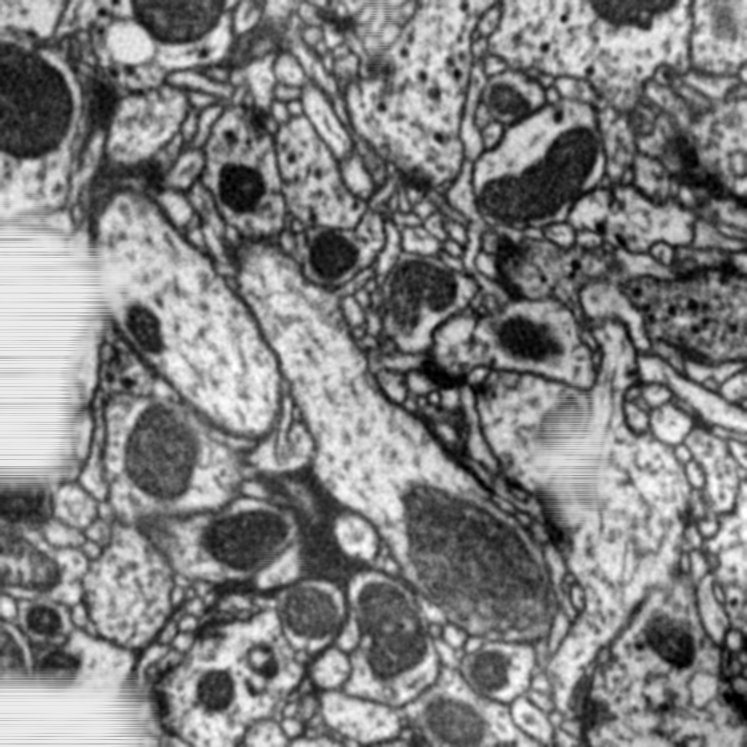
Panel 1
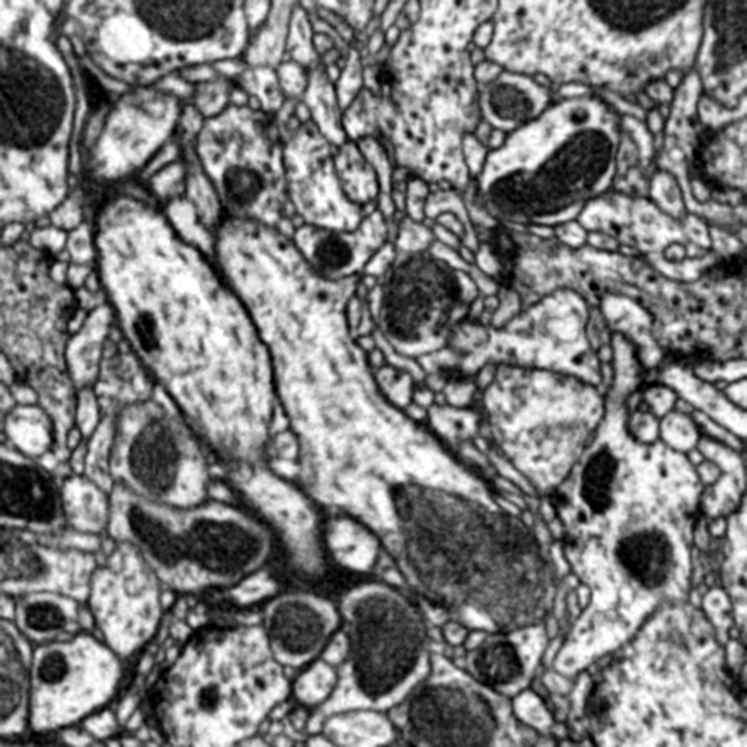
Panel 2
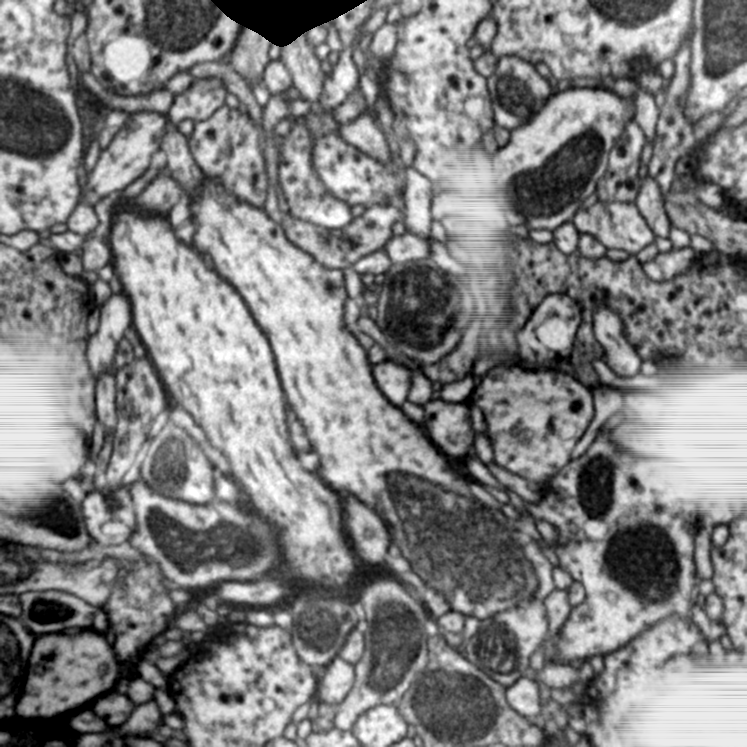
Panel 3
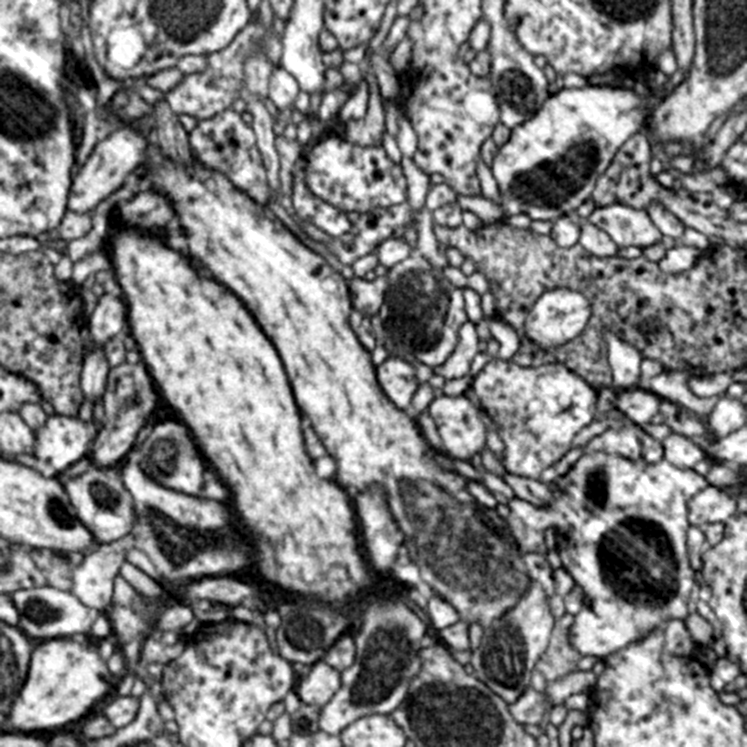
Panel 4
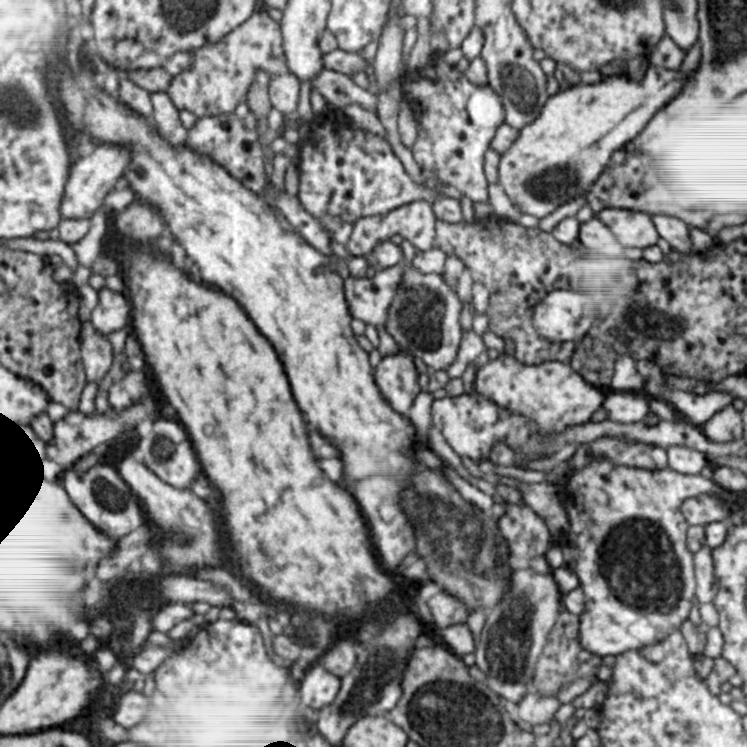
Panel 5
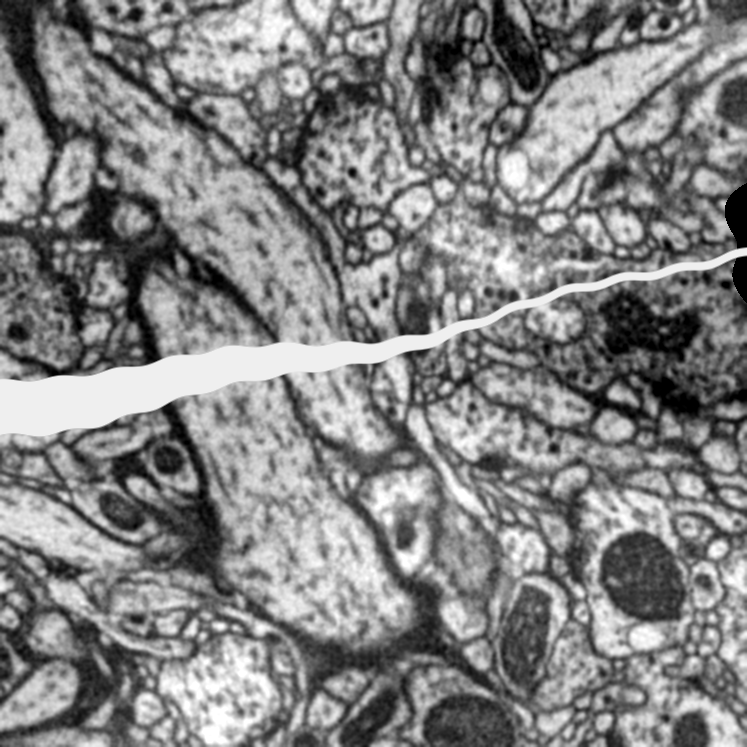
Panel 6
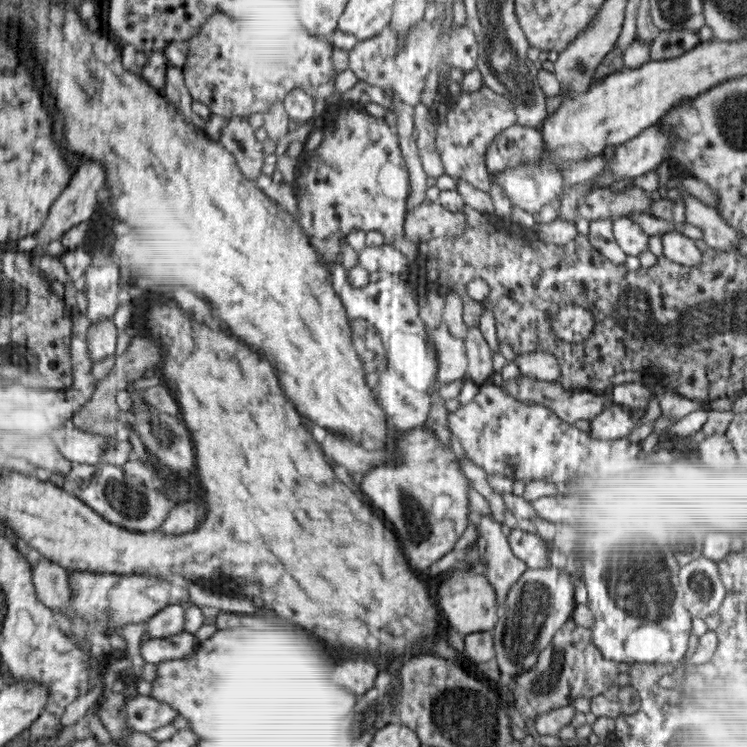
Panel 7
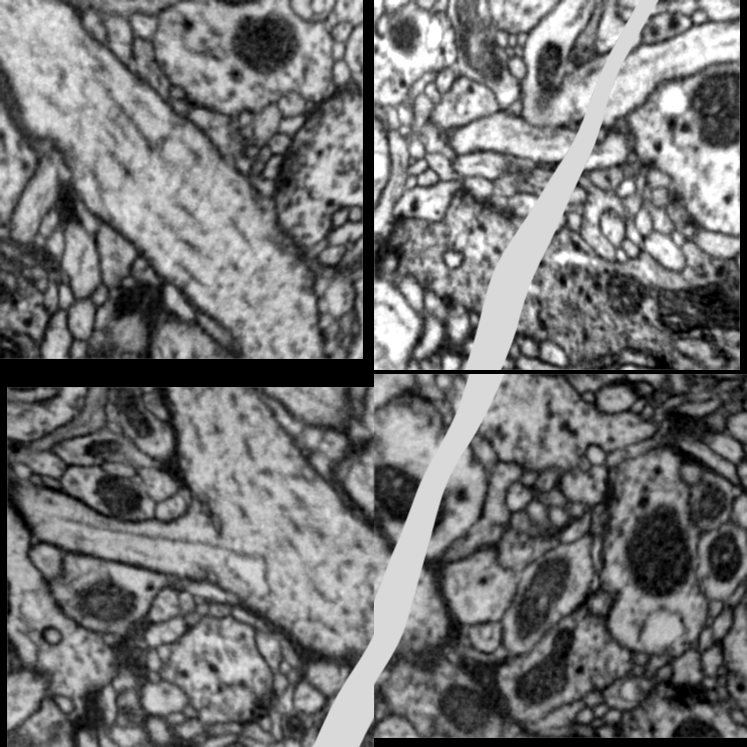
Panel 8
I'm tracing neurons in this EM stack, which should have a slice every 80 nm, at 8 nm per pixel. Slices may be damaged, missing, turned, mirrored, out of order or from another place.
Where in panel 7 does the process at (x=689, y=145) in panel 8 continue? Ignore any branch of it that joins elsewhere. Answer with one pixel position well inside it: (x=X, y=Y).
(x=733, y=138)

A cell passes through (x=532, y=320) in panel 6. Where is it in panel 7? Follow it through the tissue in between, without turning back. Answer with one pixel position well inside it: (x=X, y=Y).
(x=573, y=324)

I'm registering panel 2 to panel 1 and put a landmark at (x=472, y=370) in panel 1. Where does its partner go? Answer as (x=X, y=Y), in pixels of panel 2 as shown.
(x=480, y=370)

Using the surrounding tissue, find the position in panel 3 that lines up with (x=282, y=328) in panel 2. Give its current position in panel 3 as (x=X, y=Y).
(x=277, y=316)

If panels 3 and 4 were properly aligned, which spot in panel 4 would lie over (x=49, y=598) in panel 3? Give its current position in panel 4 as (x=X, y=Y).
(x=45, y=597)

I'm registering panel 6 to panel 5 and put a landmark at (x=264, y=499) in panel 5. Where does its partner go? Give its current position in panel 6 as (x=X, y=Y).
(x=269, y=515)

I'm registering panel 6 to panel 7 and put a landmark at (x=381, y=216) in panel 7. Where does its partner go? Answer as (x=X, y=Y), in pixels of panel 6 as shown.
(x=375, y=198)

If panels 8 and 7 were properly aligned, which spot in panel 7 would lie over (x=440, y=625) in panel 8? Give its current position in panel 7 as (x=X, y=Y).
(x=438, y=633)

